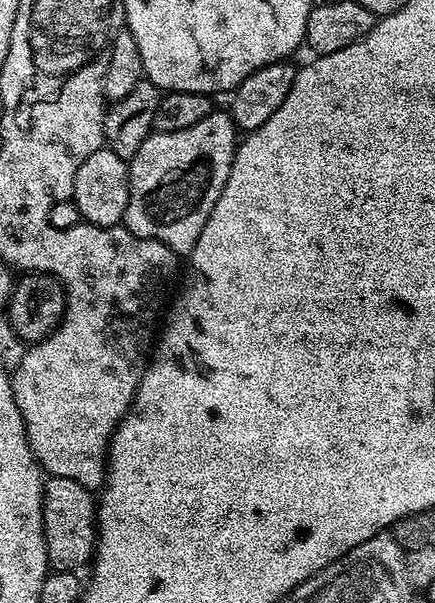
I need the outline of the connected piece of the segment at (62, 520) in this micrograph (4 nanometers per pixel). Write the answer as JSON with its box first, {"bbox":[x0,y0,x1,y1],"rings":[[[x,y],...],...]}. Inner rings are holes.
{"bbox":[43,476,97,571],"rings":[[[52,476],[45,478],[43,492],[43,532],[47,544],[47,556],[53,570],[80,571],[80,566],[88,567],[95,557],[97,544],[97,508],[94,495],[83,484],[75,484],[75,480],[63,480]]]}

